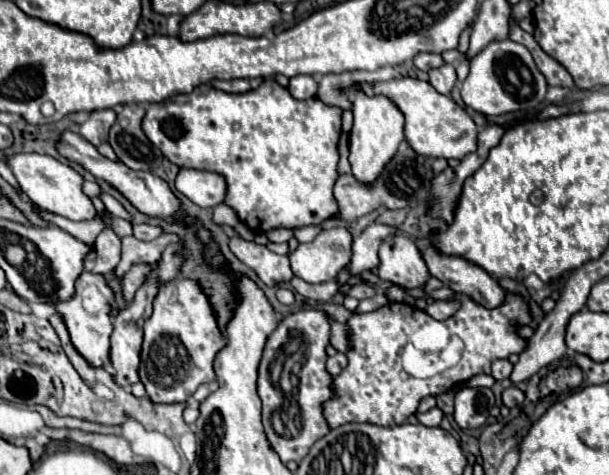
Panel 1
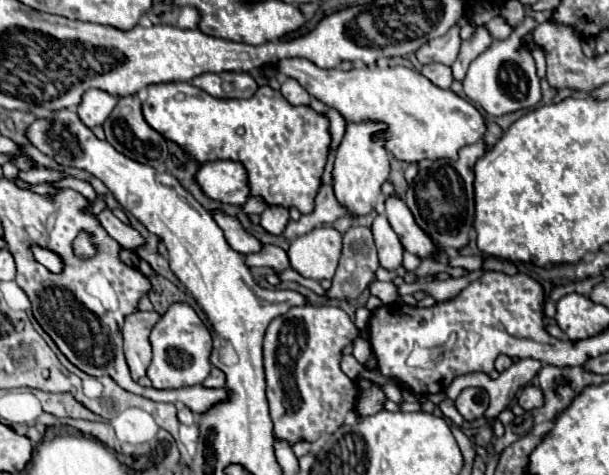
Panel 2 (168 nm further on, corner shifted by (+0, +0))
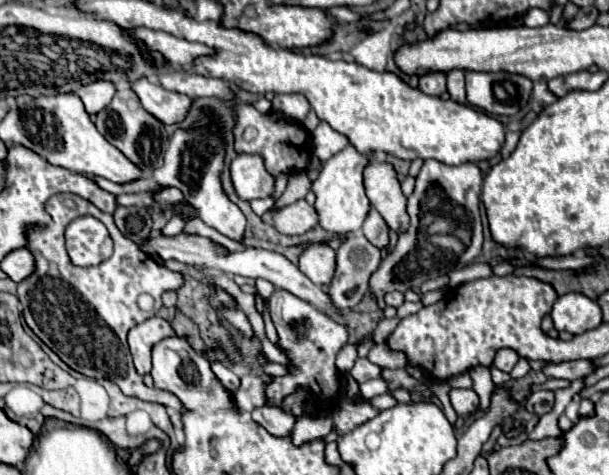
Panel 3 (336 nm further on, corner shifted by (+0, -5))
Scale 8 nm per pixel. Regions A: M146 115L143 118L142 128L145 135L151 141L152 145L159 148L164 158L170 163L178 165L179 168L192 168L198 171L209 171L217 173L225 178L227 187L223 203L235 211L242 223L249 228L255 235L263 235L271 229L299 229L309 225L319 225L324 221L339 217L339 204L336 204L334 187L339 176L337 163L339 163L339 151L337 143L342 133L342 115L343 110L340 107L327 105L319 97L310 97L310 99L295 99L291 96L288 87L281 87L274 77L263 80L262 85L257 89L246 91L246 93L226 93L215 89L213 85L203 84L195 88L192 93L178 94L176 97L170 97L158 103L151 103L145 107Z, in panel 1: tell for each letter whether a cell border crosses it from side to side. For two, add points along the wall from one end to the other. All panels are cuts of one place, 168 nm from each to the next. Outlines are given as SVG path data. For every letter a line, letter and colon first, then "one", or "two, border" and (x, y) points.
A: one

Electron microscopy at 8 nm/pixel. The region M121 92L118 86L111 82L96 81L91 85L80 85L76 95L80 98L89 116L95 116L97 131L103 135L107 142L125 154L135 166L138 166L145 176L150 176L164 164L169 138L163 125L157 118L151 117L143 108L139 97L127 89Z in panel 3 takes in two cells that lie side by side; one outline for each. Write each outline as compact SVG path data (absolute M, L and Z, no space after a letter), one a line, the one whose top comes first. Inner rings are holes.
M96 81L91 85L80 85L76 95L80 98L89 116L99 114L105 110L115 97L118 86L112 85L111 82Z
M117 89L109 106L95 115L94 124L107 142L121 150L125 157L144 172L145 176L150 176L164 164L164 156L169 145L168 134L165 125L157 118L151 117L151 114L143 108L139 97L131 90L127 90L128 92L121 92L121 89Z

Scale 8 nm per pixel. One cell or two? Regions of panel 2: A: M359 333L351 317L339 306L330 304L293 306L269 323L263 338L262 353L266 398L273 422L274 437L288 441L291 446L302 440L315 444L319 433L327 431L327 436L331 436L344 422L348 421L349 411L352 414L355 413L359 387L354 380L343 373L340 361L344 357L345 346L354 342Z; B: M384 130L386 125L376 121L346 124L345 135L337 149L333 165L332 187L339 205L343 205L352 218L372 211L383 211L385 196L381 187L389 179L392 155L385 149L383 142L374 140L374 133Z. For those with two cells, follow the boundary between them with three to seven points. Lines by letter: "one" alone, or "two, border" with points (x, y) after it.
A: one
B: one

